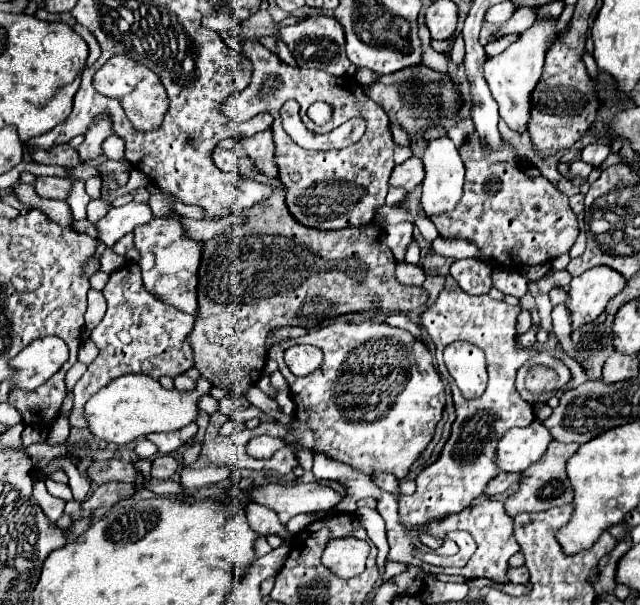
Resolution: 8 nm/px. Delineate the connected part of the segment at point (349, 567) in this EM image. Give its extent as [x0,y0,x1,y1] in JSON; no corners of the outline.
[322,538,370,578]

